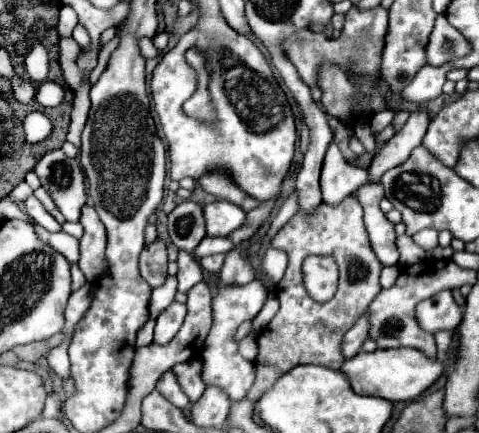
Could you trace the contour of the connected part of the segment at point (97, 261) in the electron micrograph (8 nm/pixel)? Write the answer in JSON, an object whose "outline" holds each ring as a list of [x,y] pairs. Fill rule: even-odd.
{"outline":[[[89,205],[83,207],[81,225],[85,229],[85,235],[79,241],[79,251],[81,251],[79,269],[85,273],[87,281],[95,281],[109,269],[107,257],[105,257],[107,235],[105,235],[105,227],[103,227],[97,211]]]}

